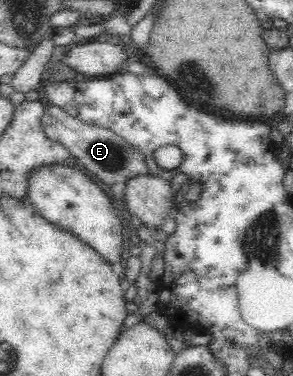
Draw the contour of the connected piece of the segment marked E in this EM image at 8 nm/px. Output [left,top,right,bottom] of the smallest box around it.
[42,104,148,200]

